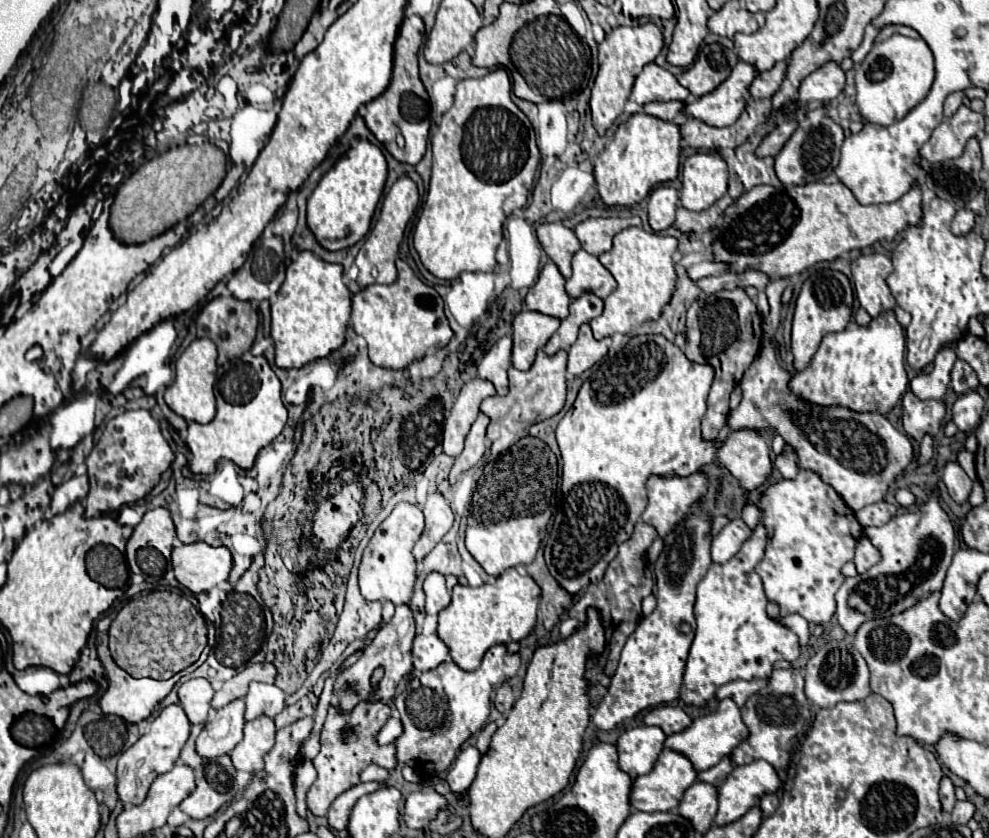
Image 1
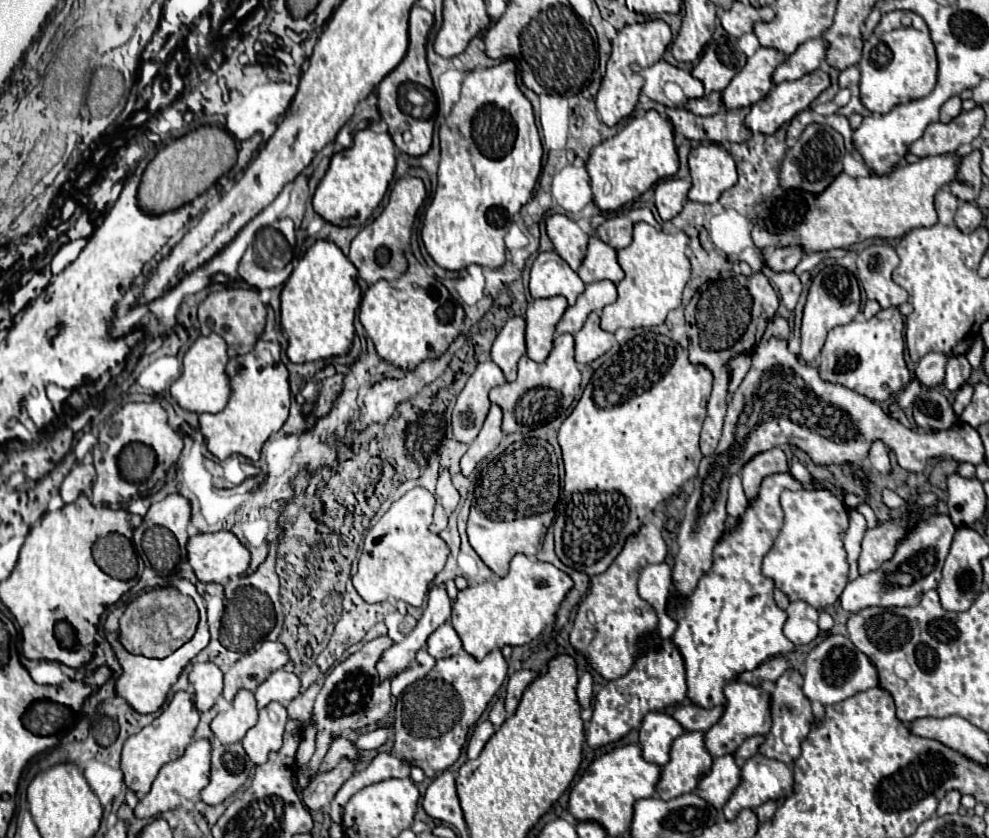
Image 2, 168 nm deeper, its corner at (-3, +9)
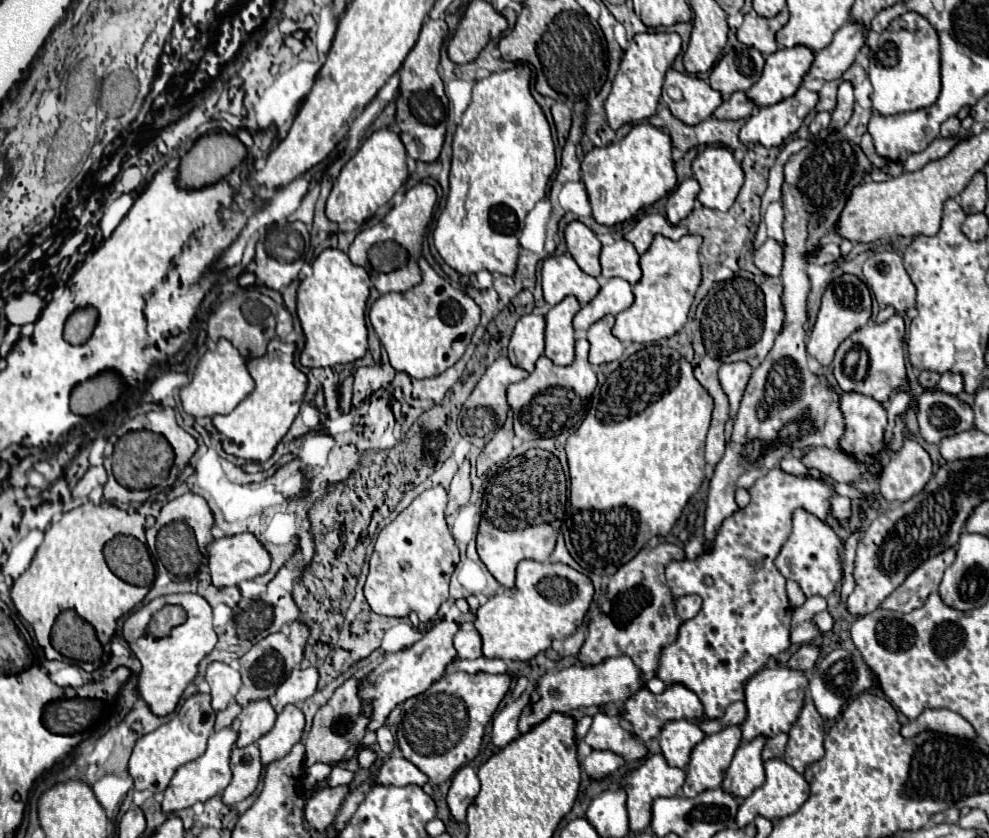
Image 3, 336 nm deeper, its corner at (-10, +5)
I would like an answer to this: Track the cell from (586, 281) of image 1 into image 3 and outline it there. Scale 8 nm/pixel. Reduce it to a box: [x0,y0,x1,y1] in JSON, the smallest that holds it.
[601,238,641,284]

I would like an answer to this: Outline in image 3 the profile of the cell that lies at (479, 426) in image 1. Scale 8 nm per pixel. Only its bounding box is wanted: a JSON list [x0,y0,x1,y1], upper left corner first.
[477,416,513,476]

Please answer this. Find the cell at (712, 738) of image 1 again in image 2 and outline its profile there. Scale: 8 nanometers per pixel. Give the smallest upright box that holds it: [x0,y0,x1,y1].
[706,682,770,758]

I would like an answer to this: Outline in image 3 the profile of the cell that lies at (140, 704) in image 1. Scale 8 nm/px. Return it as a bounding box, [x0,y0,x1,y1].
[123,594,217,716]

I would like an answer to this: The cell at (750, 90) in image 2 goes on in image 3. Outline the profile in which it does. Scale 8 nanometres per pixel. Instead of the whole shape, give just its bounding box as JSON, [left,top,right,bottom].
[747,46,815,106]

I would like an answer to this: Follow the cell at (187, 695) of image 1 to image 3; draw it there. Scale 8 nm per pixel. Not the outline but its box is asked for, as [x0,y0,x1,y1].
[207,662,241,710]

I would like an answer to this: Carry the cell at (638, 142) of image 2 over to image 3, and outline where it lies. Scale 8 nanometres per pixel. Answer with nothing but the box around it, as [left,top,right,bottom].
[581,124,677,226]

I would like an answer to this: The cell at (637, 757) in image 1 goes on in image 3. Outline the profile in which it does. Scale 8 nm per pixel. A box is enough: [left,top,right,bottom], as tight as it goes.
[661,720,707,768]

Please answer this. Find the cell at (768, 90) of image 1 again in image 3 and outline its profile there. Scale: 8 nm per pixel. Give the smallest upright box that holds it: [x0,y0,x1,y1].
[805,20,867,80]

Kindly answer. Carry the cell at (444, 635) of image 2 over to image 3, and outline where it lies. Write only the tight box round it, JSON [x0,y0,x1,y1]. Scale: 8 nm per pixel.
[455,626,483,660]

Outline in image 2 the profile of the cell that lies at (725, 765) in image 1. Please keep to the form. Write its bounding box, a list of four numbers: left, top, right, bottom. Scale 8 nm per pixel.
[734,736,764,766]

